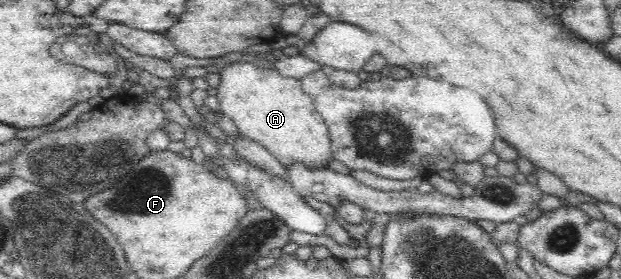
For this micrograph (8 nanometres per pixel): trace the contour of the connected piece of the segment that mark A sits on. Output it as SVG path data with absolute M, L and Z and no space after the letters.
M240 60L226 64L217 73L219 110L235 123L240 134L264 146L282 166L295 161L322 168L331 160L327 125L316 111L312 98L305 94L299 79L281 76L273 66Z

